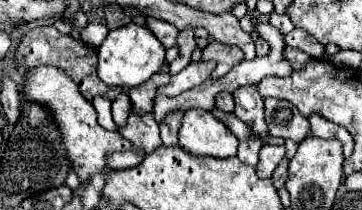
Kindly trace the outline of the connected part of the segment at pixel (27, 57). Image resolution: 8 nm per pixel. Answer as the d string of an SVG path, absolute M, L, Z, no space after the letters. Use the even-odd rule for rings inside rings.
M53 25L49 27L35 27L31 29L19 43L17 47L17 63L21 69L31 69L35 65L55 65L59 69L63 69L81 89L85 99L93 99L95 95L107 97L107 99L115 99L123 89L121 87L105 87L105 83L101 83L99 75L97 75L97 49L79 43L77 39L69 37L69 35L61 35Z

